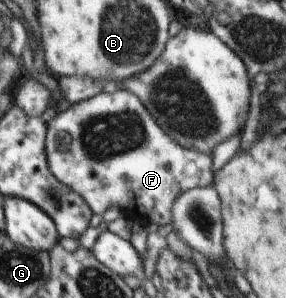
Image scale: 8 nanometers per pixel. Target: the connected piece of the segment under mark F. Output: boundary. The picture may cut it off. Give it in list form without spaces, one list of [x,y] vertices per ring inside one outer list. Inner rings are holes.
[[[107,89],[98,93],[92,98],[78,101],[72,104],[68,110],[59,113],[56,118],[47,122],[47,135],[46,135],[46,156],[47,161],[52,173],[66,186],[75,190],[90,206],[92,212],[102,216],[110,206],[118,206],[123,212],[123,215],[130,218],[134,222],[142,225],[154,224],[170,224],[172,218],[172,207],[175,199],[177,199],[183,192],[196,187],[205,187],[213,184],[213,170],[212,156],[201,153],[200,151],[193,151],[178,144],[170,135],[166,134],[159,126],[158,123],[150,116],[149,110],[142,104],[142,101],[130,91],[124,89]]]

